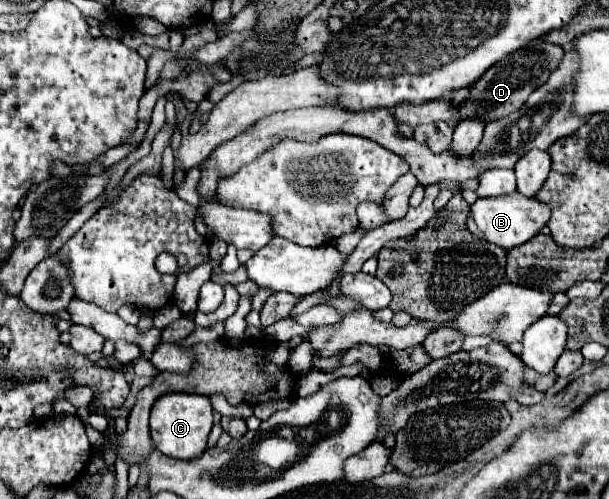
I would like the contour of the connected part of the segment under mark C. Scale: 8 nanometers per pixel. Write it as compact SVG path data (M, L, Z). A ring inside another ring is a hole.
M167 393L151 409L151 439L155 449L173 459L195 459L207 449L207 437L213 427L213 407L209 397L195 397L195 393Z

